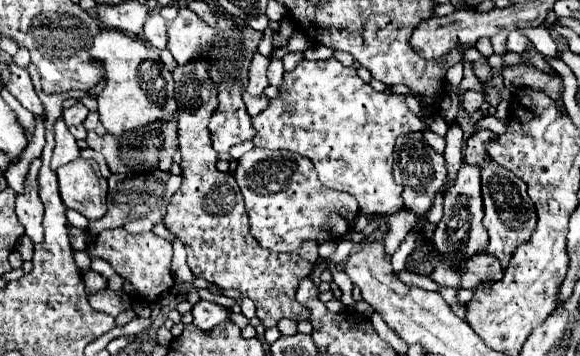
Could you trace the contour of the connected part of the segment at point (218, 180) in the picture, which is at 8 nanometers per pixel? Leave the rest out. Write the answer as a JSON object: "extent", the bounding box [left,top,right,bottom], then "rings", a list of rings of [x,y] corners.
{"extent":[163,58,319,328],"rings":[[[199,58],[187,66],[177,66],[173,72],[175,98],[179,106],[177,136],[183,154],[181,170],[183,184],[173,194],[167,206],[163,224],[183,242],[191,272],[207,282],[227,290],[237,288],[257,306],[257,318],[265,328],[271,328],[279,318],[307,320],[309,312],[295,300],[295,290],[307,278],[319,258],[315,242],[303,242],[295,254],[281,254],[257,246],[249,234],[245,204],[233,174],[217,170],[217,152],[209,142],[209,118],[217,108],[217,90],[209,82],[207,66]]]}

